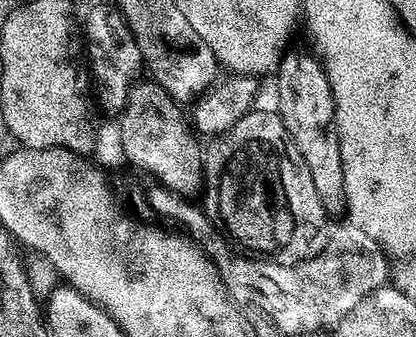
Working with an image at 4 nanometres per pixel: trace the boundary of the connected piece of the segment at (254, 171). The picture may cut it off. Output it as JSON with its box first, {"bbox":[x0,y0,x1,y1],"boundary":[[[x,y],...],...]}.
{"bbox":[202,112,330,264],"boundary":[[[247,112],[234,122],[234,126],[219,136],[211,137],[207,144],[202,152],[202,207],[225,240],[239,246],[245,253],[272,257],[278,264],[297,264],[323,250],[330,235],[330,216],[318,198],[318,190],[314,190],[310,170],[306,170],[292,139],[288,137],[279,112]]]}

